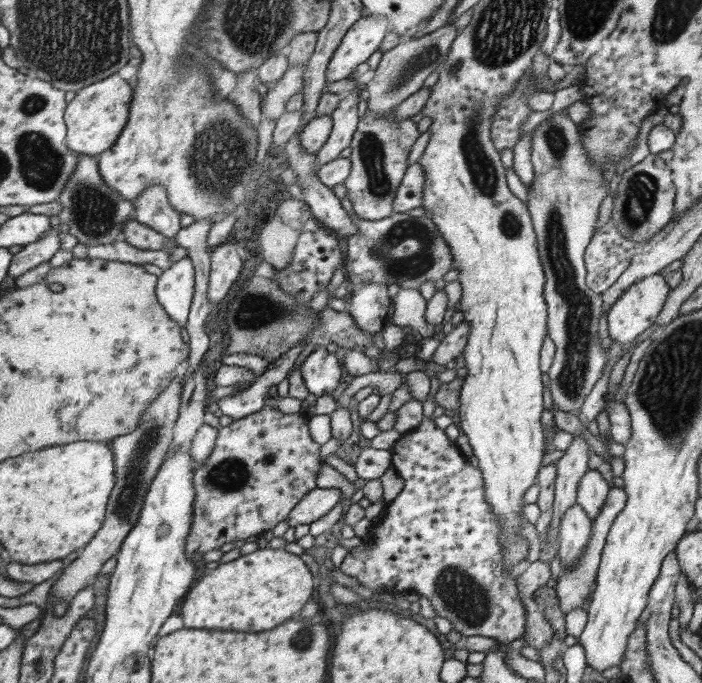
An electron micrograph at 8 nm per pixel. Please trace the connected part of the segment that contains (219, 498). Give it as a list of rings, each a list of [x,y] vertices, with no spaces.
[[[264,405],[258,412],[241,418],[240,420],[233,420],[231,424],[219,429],[219,433],[207,461],[193,470],[193,485],[195,490],[195,504],[193,508],[193,519],[191,524],[191,531],[189,535],[192,538],[198,538],[197,551],[204,556],[208,550],[222,549],[222,546],[228,543],[236,543],[237,540],[246,540],[249,536],[260,536],[268,530],[272,530],[278,522],[282,522],[290,514],[290,511],[300,502],[300,499],[317,487],[318,471],[321,467],[320,449],[322,446],[318,444],[309,433],[308,421],[306,418],[296,414],[284,414],[280,412],[275,406]]]

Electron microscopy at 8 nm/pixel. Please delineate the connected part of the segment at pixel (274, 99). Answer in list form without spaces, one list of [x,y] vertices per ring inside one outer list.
[[[289,65],[284,76],[276,84],[269,86],[268,94],[262,100],[261,111],[264,113],[264,119],[277,122],[287,112],[288,100],[292,99],[298,91],[303,91],[305,85],[302,75],[304,75],[303,66]]]

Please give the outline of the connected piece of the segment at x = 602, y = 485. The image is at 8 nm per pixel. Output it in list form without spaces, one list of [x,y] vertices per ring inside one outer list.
[[[588,469],[577,486],[577,503],[594,520],[606,502],[611,487],[596,469]]]

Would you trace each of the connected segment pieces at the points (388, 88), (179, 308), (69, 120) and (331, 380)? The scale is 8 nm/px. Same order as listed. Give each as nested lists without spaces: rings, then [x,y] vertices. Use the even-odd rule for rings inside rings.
[[[449,23],[420,38],[412,38],[405,43],[400,42],[396,47],[383,53],[380,64],[375,70],[376,76],[361,87],[362,94],[368,98],[368,109],[374,113],[393,111],[412,94],[420,91],[431,72],[438,70],[438,66],[446,60],[457,34],[456,27]]]
[[[184,257],[162,271],[155,293],[159,303],[179,326],[185,326],[195,291],[195,268],[190,257]]]
[[[118,73],[105,80],[81,88],[76,97],[66,106],[63,119],[67,127],[65,144],[77,154],[96,156],[110,149],[115,143],[130,113],[133,91]]]
[[[321,346],[302,362],[302,376],[310,394],[318,397],[338,388],[342,378],[342,365],[336,355],[330,354],[325,346]]]

